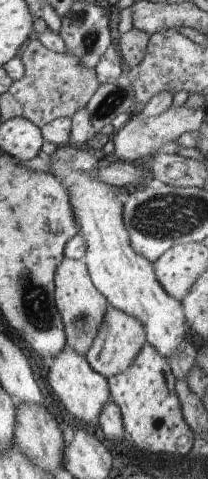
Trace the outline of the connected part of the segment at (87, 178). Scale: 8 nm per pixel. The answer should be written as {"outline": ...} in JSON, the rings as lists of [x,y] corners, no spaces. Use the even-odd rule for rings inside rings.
{"outline":[[[67,144],[58,146],[50,155],[54,175],[66,185],[70,193],[70,205],[74,211],[74,223],[78,225],[78,235],[86,241],[86,264],[90,279],[96,289],[106,297],[109,305],[114,305],[142,323],[147,342],[168,360],[172,353],[185,350],[186,321],[181,301],[170,297],[160,285],[153,264],[138,255],[130,245],[130,235],[123,221],[123,197],[116,186],[96,179],[99,158],[92,155],[87,146]]]}

